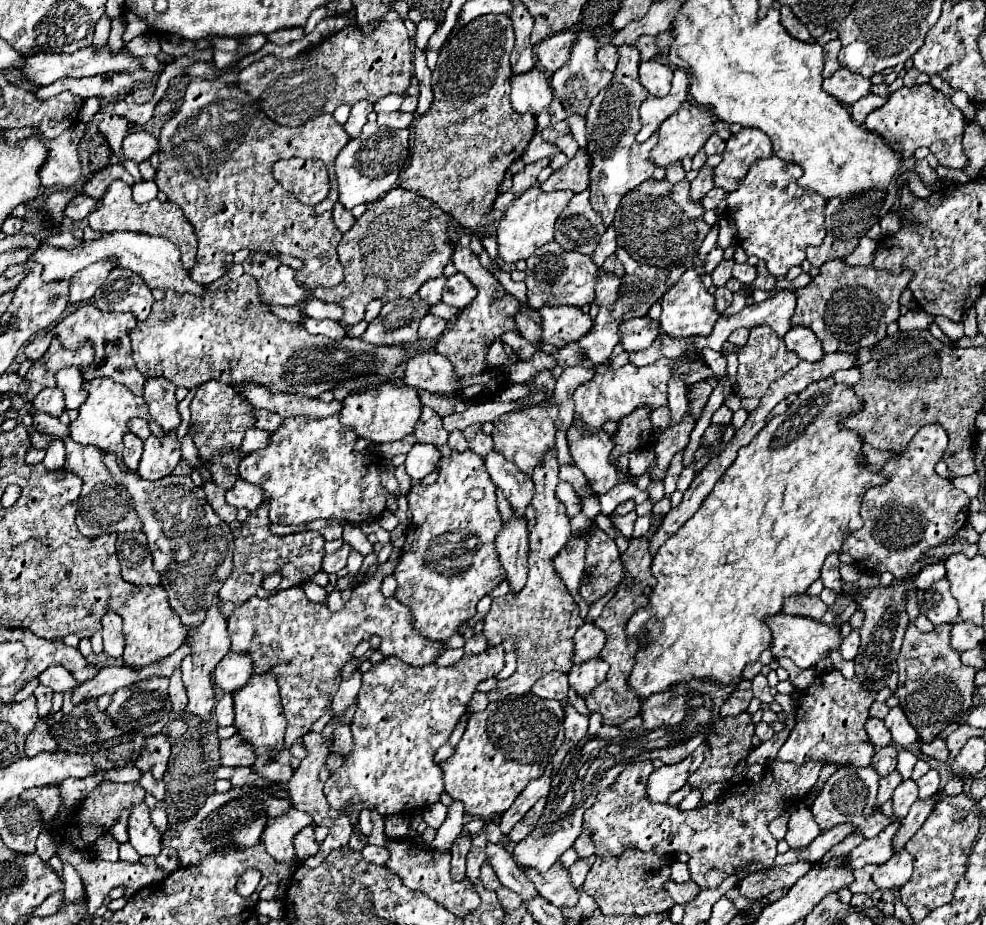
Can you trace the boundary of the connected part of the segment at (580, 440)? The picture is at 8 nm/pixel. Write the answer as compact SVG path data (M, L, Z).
M572 424L566 432L566 438L574 464L584 472L594 492L608 492L620 484L620 480L628 480L618 472L616 464L610 462L614 444L604 430L598 434L582 434L582 430Z

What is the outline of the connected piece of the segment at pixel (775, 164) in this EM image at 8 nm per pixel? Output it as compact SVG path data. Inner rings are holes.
M770 156L754 162L746 178L740 182L740 188L724 198L726 212L736 222L740 246L748 256L764 260L774 276L786 276L792 266L800 266L806 260L806 248L820 246L826 236L826 198L814 194L812 190L802 190L796 182L800 176L802 168L798 164Z

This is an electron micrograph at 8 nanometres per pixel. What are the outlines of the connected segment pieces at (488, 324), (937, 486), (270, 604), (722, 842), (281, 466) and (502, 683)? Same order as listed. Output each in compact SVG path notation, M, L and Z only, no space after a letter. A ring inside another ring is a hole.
M456 244L454 256L452 256L452 264L456 266L458 272L462 272L476 286L478 296L462 312L462 316L458 318L458 322L452 328L444 330L444 334L440 336L440 342L436 344L436 350L442 350L442 356L448 356L448 360L456 368L456 372L462 376L460 390L462 390L464 398L470 398L470 400L488 398L488 396L494 396L500 390L502 378L494 376L486 368L486 350L488 350L488 346L490 346L492 340L500 338L508 330L516 330L514 316L518 312L518 300L512 294L508 294L500 286L500 282L480 264L478 256L472 252L470 246L462 248L460 244Z
M940 424L924 426L912 438L900 458L890 460L880 474L890 478L882 486L870 488L862 500L864 526L846 538L842 552L854 556L856 564L866 572L892 572L896 578L906 578L928 548L940 546L954 536L968 520L970 498L952 486L950 480L934 472L934 464L942 458L948 444L948 434Z
M386 562L378 566L378 570L368 578L368 582L360 582L354 586L350 600L338 610L332 612L328 610L326 604L316 604L306 598L302 586L294 586L288 590L282 590L270 598L250 598L242 606L238 606L232 616L228 618L228 634L232 640L232 650L234 652L250 652L254 660L254 672L272 672L278 680L280 686L280 696L282 696L282 712L286 716L286 738L284 738L284 748L292 748L298 738L302 738L314 720L324 716L330 708L330 702L340 686L338 674L342 666L350 660L352 650L362 642L362 634L376 634L382 638L380 652L384 656L398 656L402 662L412 664L412 666L426 666L436 662L436 658L444 650L444 642L440 640L430 640L412 626L410 618L410 608L400 604L396 598L386 598L382 594L382 582L386 576L390 576L396 568L396 562Z
M774 760L766 766L764 780L738 782L722 792L712 804L700 810L680 812L676 806L652 804L646 798L646 778L654 770L652 762L636 762L626 766L614 786L598 794L592 808L586 810L584 820L592 830L598 856L616 856L626 848L638 848L654 854L686 852L690 856L688 870L700 888L716 888L724 878L732 876L744 862L762 862L770 866L776 858L776 840L770 834L770 822L794 808L818 780L822 762L780 762Z
M338 414L322 420L306 416L286 418L284 424L272 432L268 448L248 454L242 462L238 448L214 452L208 460L210 482L204 484L202 490L212 510L226 524L236 520L236 508L224 500L224 494L234 488L238 478L260 486L268 494L272 524L306 526L318 518L342 518L352 524L372 522L384 512L388 490L380 482L380 458L376 454L356 452L356 440L354 430L346 430ZM226 470L230 470L230 474L226 474Z
M550 448L542 462L532 472L532 480L536 484L536 492L532 498L532 506L536 510L536 526L530 530L530 556L528 556L528 582L518 594L506 594L492 600L492 606L484 618L484 636L490 644L500 644L506 638L516 638L516 656L518 668L508 680L498 680L496 688L488 692L490 702L502 700L510 694L528 694L534 682L546 676L552 670L568 672L572 664L572 638L574 632L584 624L578 614L578 606L564 586L562 578L554 568L554 558L566 548L570 540L570 518L566 514L564 504L556 498L558 484L558 458L556 448Z

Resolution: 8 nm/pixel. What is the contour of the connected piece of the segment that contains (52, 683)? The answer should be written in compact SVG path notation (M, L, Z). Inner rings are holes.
M54 666L54 668L46 670L44 674L38 676L38 680L40 680L40 684L50 686L54 692L66 692L66 690L72 690L74 686L78 686L76 680L64 668L60 668L60 666ZM68 678L72 680L70 686L68 686Z

